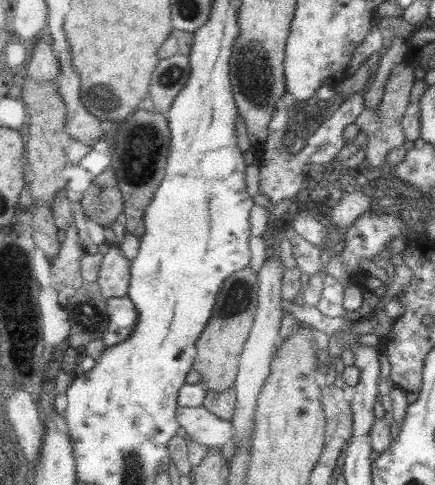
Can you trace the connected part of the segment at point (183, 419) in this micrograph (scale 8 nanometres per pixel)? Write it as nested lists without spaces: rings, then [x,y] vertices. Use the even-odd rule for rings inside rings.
[[[177,406],[177,421],[183,426],[189,440],[205,445],[209,449],[222,448],[235,436],[231,421],[211,414],[203,406]]]

